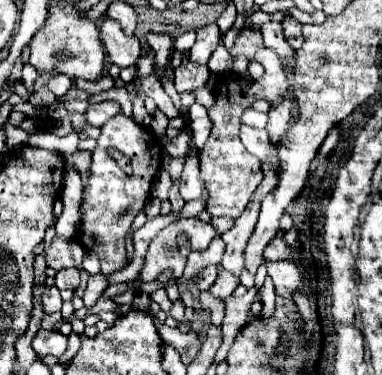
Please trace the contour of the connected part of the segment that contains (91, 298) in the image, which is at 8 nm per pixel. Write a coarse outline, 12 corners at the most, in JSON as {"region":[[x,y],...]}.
{"region":[[89,276],[83,294],[85,308],[91,308],[109,286],[105,276]]}

